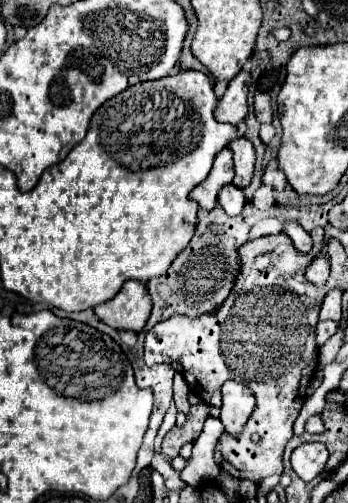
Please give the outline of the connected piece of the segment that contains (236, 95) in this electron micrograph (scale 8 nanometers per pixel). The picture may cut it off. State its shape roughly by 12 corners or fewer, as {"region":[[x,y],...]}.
{"region":[[244,70],[230,80],[218,98],[214,118],[238,124],[248,112],[250,74]]}

